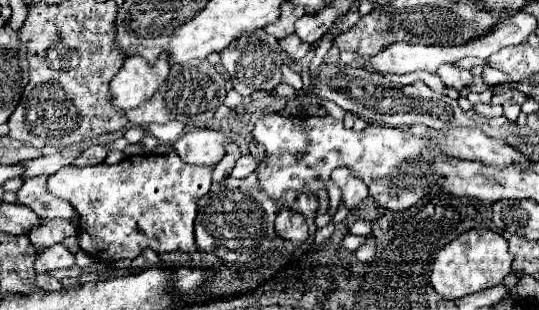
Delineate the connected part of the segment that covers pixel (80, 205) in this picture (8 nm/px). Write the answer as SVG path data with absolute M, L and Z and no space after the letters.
M176 152L166 156L126 156L114 166L64 166L46 182L48 192L64 198L80 214L80 248L94 260L136 258L142 248L162 252L196 252L196 202L210 192L212 170L192 166Z

